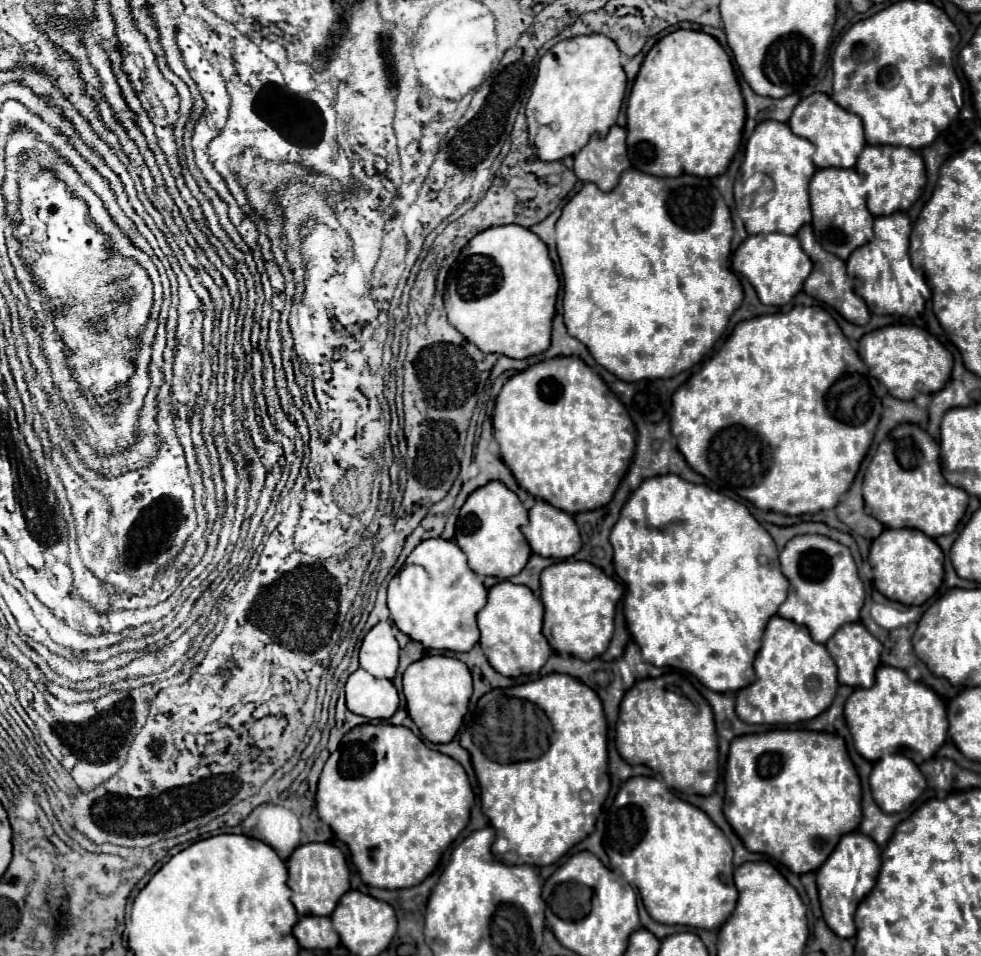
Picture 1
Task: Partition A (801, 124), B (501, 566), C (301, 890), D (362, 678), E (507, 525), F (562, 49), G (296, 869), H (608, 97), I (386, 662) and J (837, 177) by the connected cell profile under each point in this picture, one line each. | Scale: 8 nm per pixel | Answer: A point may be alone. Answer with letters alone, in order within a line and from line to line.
A
B E
C G
D
F H
I
J

